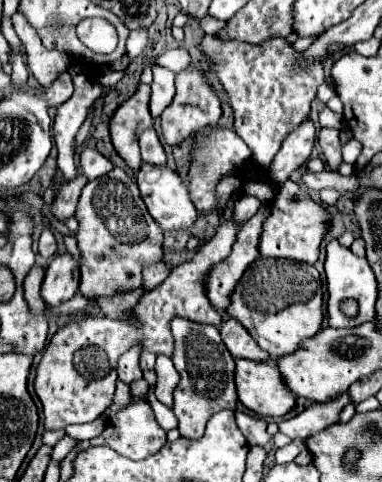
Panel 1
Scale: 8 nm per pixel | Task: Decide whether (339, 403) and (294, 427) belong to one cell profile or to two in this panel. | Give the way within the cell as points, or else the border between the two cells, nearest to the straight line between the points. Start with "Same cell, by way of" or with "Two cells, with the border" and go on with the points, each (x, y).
Same cell, by way of (316, 412)

